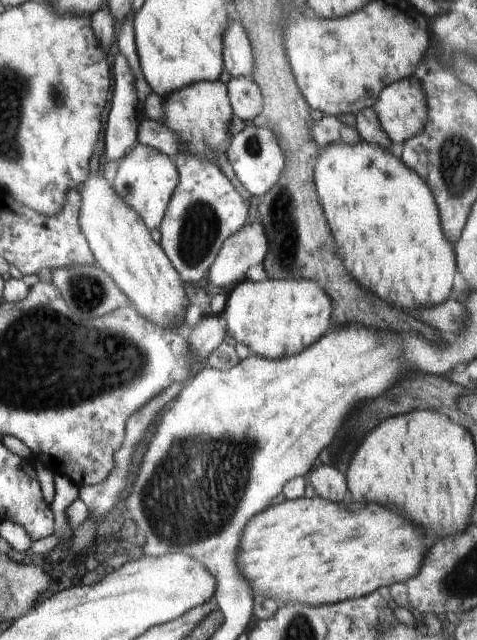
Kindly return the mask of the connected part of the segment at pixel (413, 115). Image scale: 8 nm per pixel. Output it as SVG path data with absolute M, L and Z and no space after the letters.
M413 76L390 84L381 92L374 106L380 125L394 144L394 149L422 132L429 120L429 105L421 83Z

